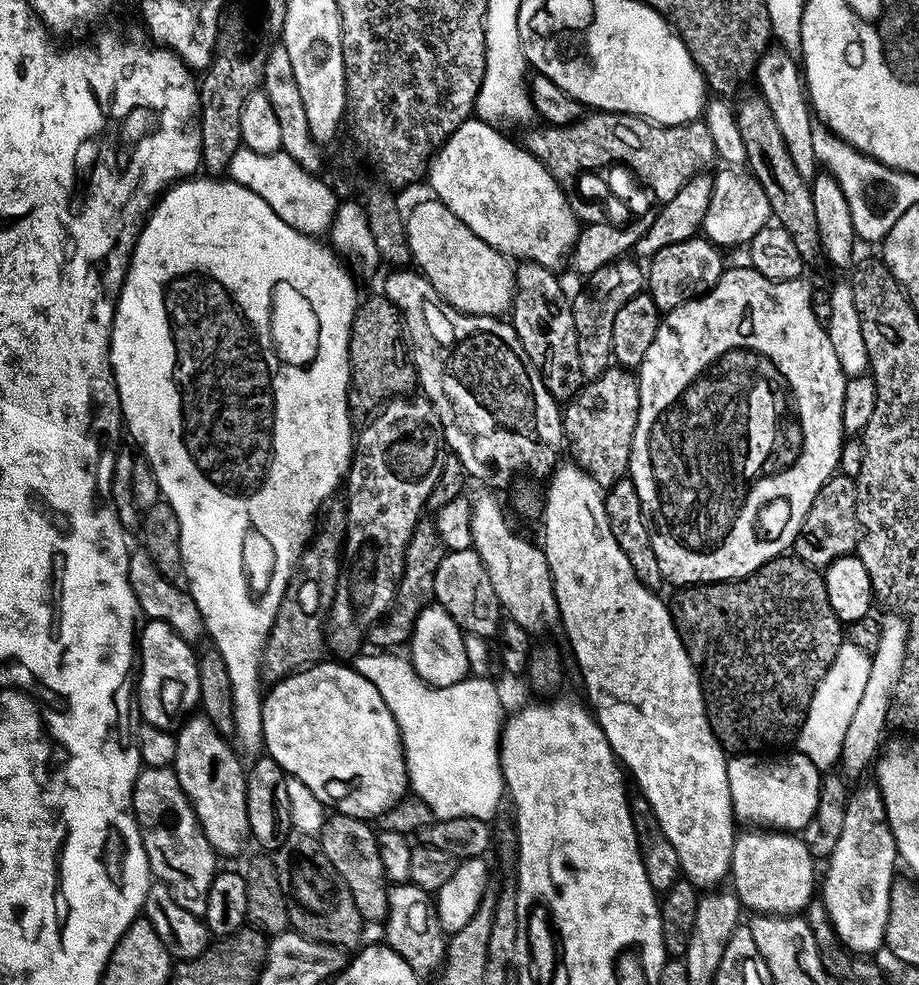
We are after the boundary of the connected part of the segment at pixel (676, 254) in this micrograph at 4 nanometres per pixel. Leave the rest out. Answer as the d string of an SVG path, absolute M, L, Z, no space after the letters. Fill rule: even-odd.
M700 234L686 242L674 242L674 246L662 246L662 250L654 253L646 264L646 291L656 308L661 313L672 312L680 304L713 288L719 282L720 275L726 271L726 263L720 257L720 252L717 245ZM696 260L700 260L700 264ZM699 268L700 276L696 276Z

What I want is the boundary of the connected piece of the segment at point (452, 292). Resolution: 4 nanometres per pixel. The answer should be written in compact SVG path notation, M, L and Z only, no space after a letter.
M435 198L420 200L412 209L407 209L405 228L407 244L415 267L434 286L437 297L447 301L459 312L474 316L498 316L511 307L512 293L515 292L515 271L511 261L494 250L476 234L447 206Z

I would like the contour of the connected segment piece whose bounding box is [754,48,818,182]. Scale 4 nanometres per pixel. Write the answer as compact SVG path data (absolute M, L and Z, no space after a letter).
M769 48L760 56L756 64L754 80L757 80L758 90L770 107L778 130L782 133L782 140L786 143L786 150L790 153L794 167L804 180L810 182L818 172L813 142L814 120L797 59L783 48L777 50Z

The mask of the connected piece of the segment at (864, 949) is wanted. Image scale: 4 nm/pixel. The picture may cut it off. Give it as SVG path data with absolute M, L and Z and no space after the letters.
M868 782L861 788L851 789L848 805L846 806L846 819L842 822L842 835L838 837L838 846L826 858L828 869L823 869L822 883L818 888L818 896L826 906L826 914L844 946L855 952L857 956L871 957L872 952L884 948L886 938L886 922L889 918L890 890L896 864L898 868L898 853L894 834L888 825L884 799L880 787L875 782Z

